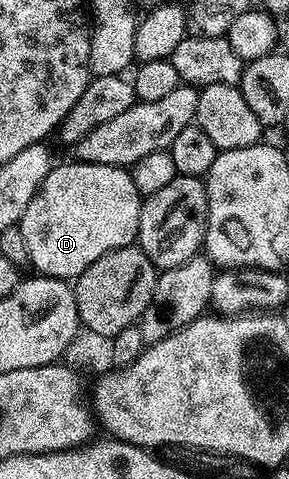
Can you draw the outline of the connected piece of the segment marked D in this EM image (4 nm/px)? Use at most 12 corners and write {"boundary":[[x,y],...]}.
{"boundary":[[53,164],[19,226],[37,274],[75,279],[136,241],[127,168]]}

